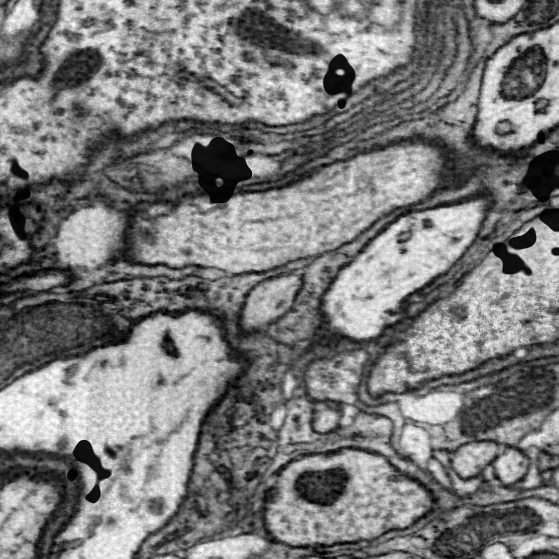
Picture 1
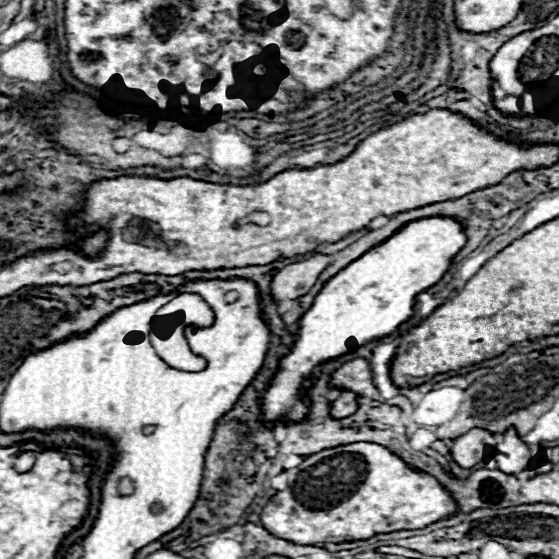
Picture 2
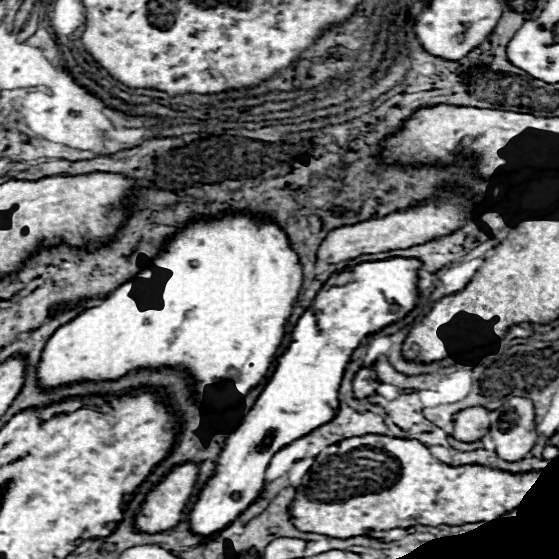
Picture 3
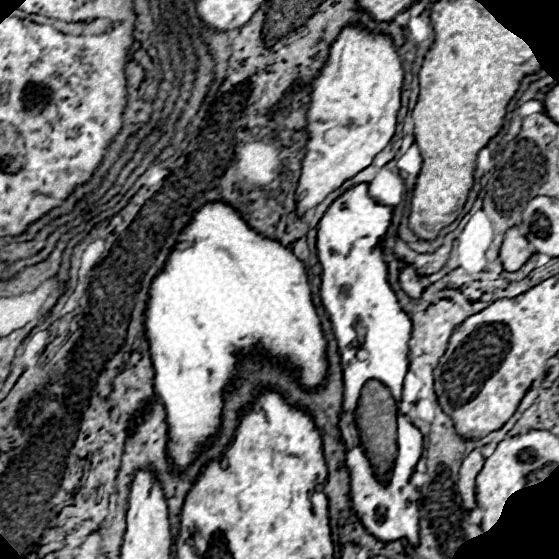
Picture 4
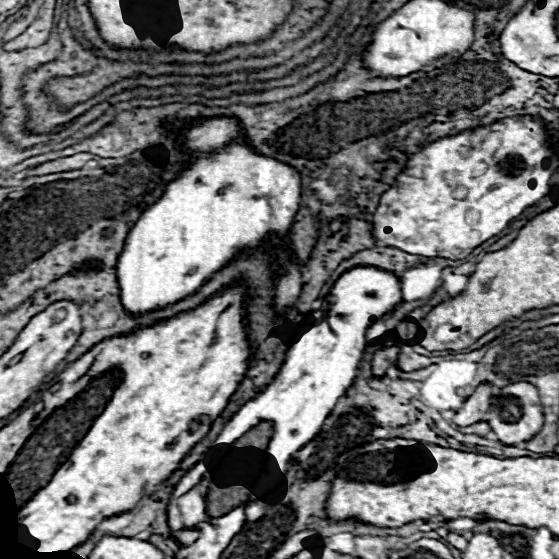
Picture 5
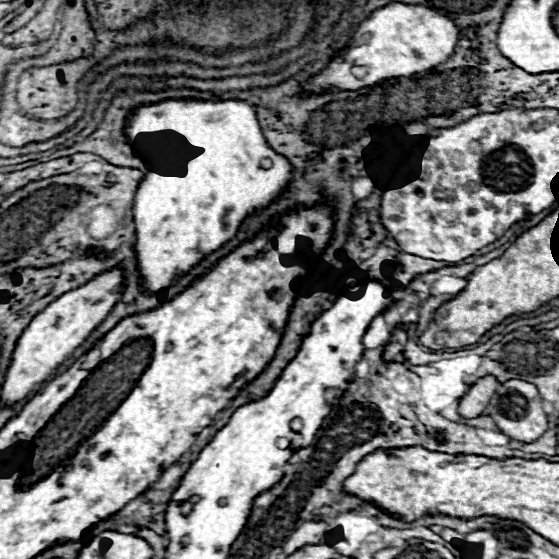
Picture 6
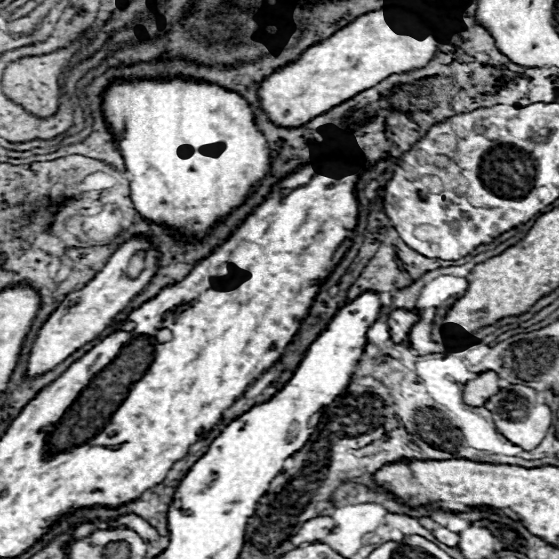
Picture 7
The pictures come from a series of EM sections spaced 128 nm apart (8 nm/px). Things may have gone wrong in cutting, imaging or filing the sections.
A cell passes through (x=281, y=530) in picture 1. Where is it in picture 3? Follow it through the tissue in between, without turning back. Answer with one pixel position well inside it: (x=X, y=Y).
(x=369, y=483)

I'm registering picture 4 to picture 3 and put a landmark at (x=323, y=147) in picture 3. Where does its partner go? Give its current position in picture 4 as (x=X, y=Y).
(x=223, y=152)

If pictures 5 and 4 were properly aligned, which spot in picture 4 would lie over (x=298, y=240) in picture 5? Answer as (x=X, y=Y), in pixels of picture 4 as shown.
(x=267, y=238)

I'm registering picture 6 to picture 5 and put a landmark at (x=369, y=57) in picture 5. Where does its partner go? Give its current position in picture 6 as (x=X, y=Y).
(x=369, y=57)

